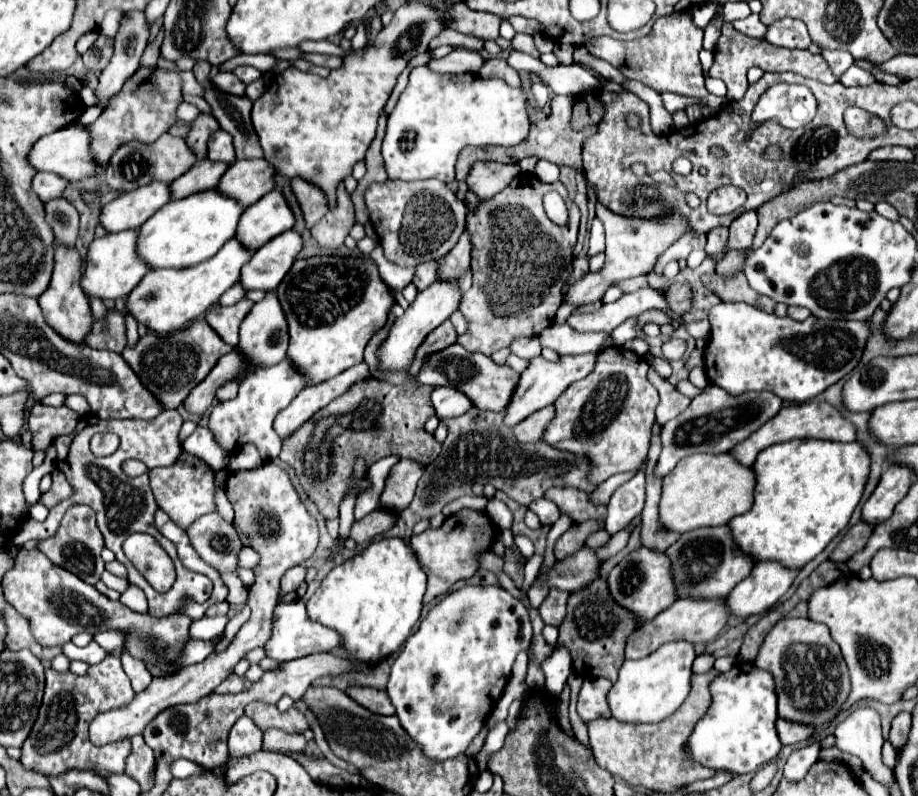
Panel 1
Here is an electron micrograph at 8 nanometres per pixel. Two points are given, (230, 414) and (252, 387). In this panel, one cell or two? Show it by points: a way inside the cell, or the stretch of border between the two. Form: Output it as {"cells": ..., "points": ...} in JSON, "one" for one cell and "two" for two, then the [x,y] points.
{"cells":"one","points":[[243,398]]}

